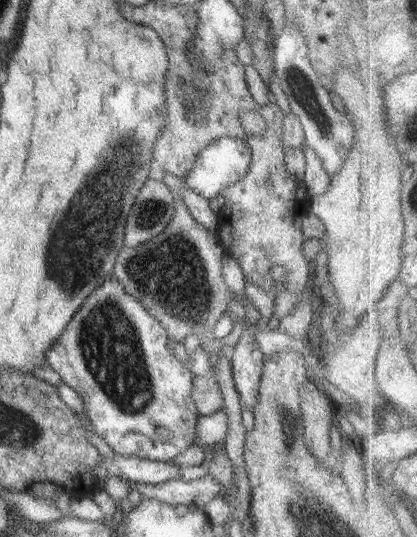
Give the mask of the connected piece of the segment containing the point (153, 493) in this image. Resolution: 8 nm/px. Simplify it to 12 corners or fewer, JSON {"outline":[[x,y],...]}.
{"outline":[[212,475],[196,481],[136,484],[144,498],[203,508],[223,494]]}

